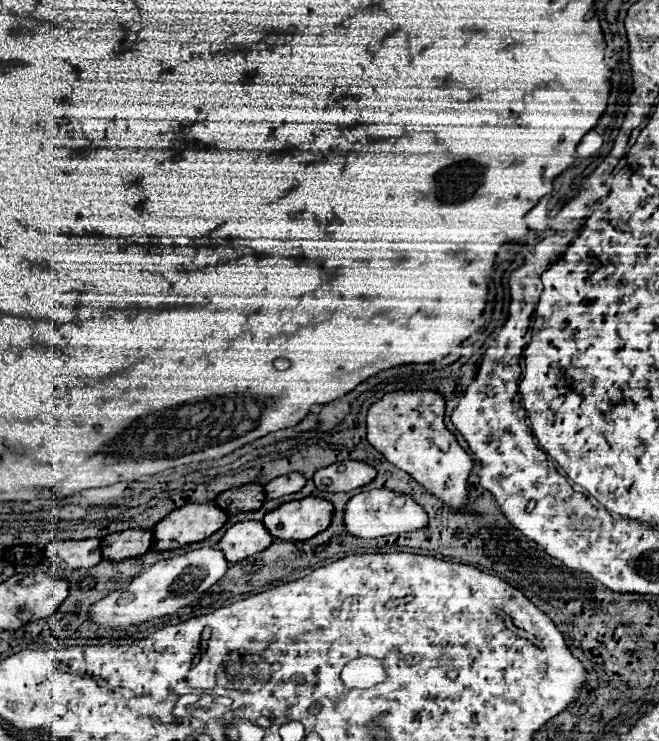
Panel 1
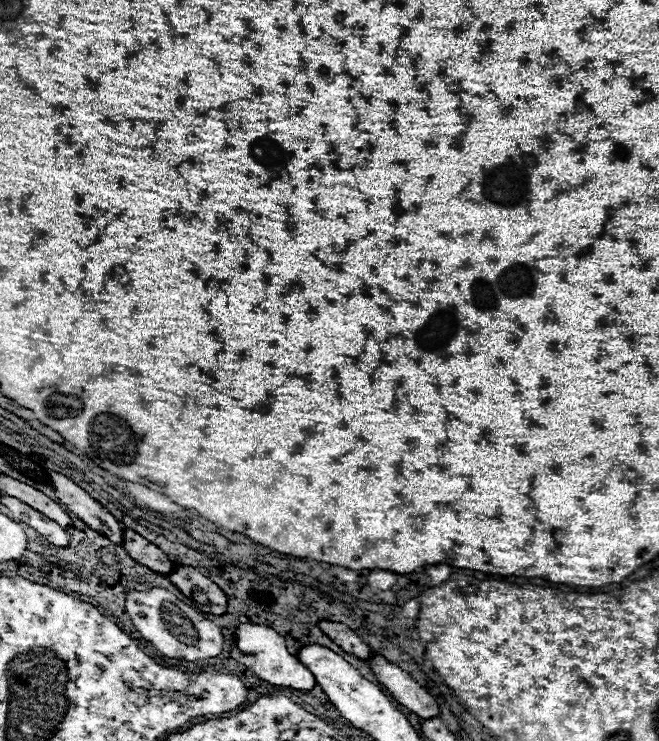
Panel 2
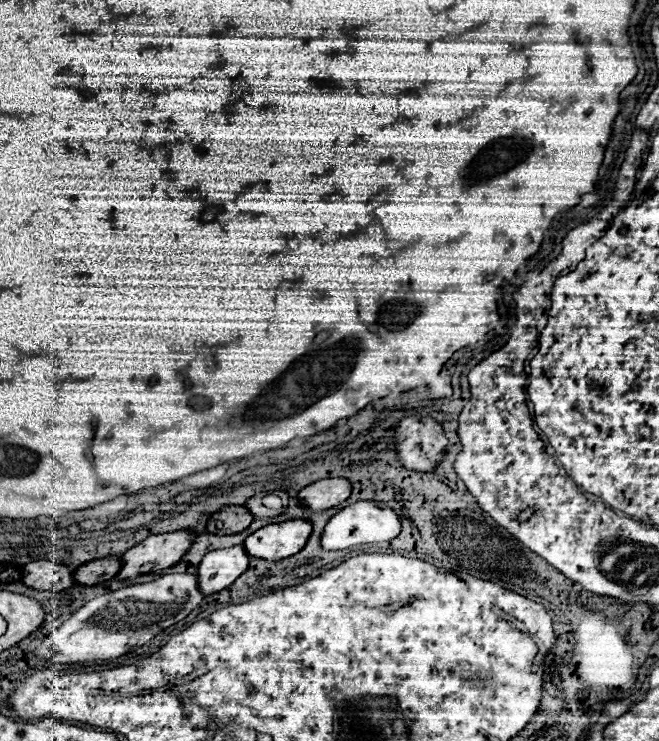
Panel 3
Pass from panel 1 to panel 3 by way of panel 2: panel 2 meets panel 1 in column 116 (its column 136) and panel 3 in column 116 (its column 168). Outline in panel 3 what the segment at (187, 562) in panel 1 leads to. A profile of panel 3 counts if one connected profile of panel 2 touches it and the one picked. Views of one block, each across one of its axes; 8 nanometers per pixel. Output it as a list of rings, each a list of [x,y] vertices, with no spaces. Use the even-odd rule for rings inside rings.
[[[168,574],[148,584],[138,584],[112,594],[98,596],[86,602],[66,622],[62,622],[54,632],[50,632],[34,650],[34,656],[58,664],[84,664],[124,656],[134,648],[148,644],[156,636],[152,634],[152,628],[164,630],[184,620],[200,604],[200,600],[202,594],[196,584],[196,574]]]

